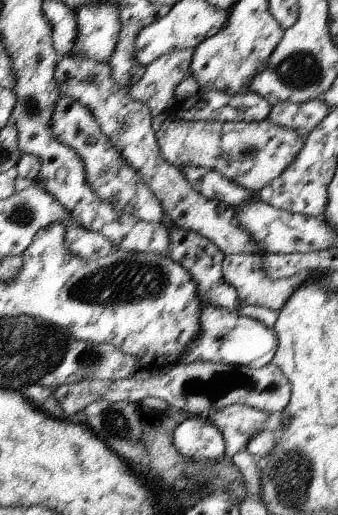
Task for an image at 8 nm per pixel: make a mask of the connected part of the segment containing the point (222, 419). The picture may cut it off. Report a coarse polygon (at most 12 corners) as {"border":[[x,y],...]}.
{"border":[[228,405],[206,416],[222,433],[228,458],[246,448],[272,413]]}

